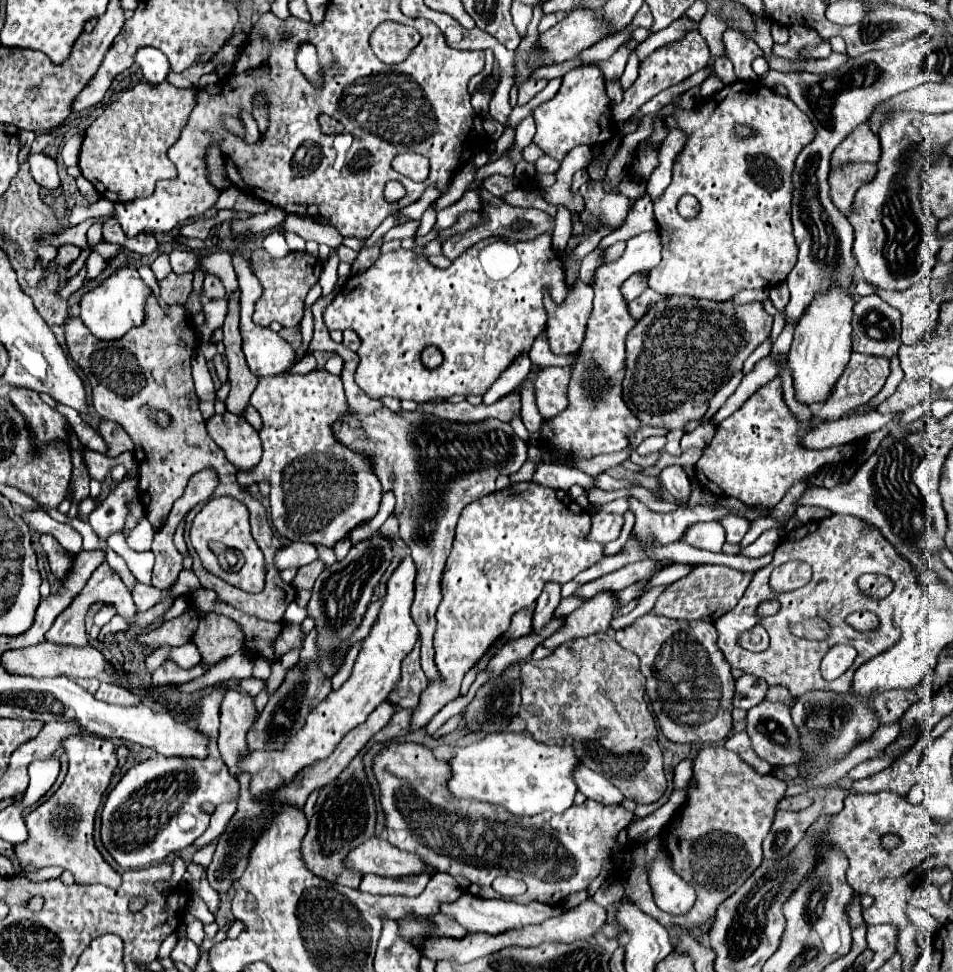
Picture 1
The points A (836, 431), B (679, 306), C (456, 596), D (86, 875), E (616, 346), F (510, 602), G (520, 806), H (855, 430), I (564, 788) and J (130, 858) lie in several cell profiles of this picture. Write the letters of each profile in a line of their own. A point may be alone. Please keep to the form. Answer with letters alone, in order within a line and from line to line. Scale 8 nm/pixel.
A H
B
C F
D
E
G I
J

